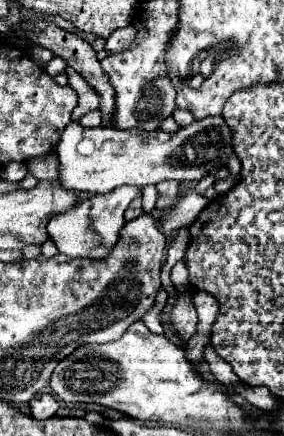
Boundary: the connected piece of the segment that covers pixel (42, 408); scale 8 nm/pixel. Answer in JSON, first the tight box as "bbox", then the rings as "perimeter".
{"bbox":[30,393,58,419],"perimeter":[[[38,393],[30,401],[30,411],[32,411],[32,417],[34,419],[50,419],[58,411],[58,401],[50,393]]]}

